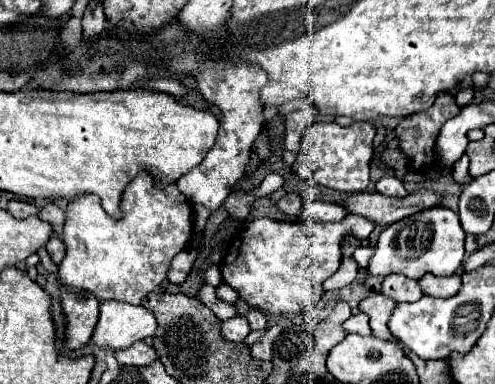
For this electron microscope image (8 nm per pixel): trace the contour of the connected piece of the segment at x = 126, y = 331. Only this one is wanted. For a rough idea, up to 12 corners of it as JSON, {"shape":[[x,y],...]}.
{"shape":[[103,301],[91,343],[123,351],[155,333],[141,305]]}

